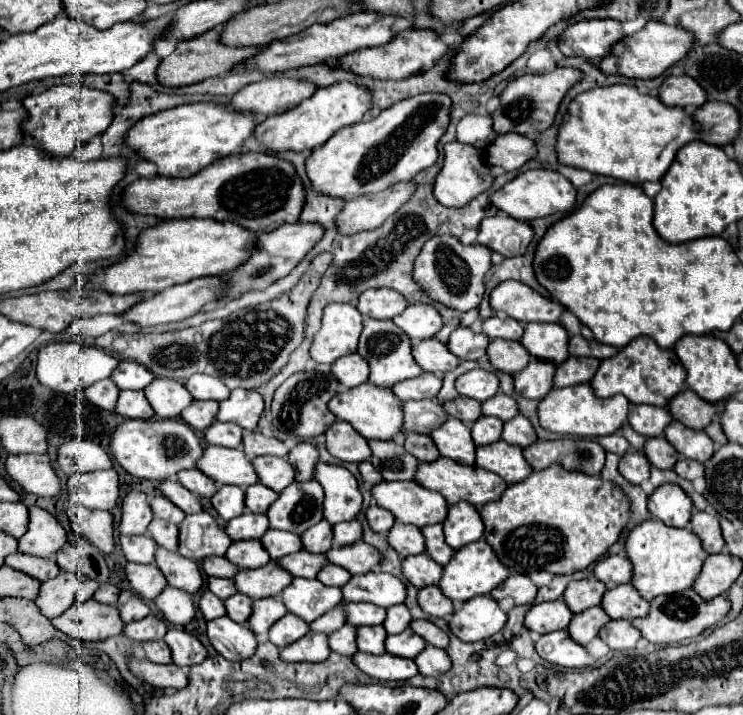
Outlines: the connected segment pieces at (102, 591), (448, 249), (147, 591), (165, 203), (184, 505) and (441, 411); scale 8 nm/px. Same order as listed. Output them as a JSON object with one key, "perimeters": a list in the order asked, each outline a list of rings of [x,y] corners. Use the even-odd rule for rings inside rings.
{"perimeters":[[[[101,584],[101,588],[97,590],[97,596],[93,596],[93,598],[101,604],[117,604],[119,588],[113,584]]],[[[433,236],[415,260],[415,282],[437,302],[455,310],[473,310],[485,294],[485,276],[491,270],[491,250],[481,244],[463,246],[455,236]]],[[[131,562],[125,566],[125,572],[127,572],[127,580],[129,580],[133,592],[137,592],[145,600],[155,600],[167,586],[167,580],[165,580],[163,572],[157,568],[157,564]]],[[[237,152],[209,164],[189,178],[139,178],[125,188],[123,204],[131,212],[153,214],[159,218],[197,216],[229,220],[261,234],[299,220],[305,206],[305,186],[289,160],[267,152]]],[[[169,478],[169,480],[163,480],[161,482],[161,492],[163,496],[167,496],[175,506],[179,506],[185,514],[197,514],[203,510],[199,498],[189,492],[187,488],[183,488],[175,478]]],[[[419,400],[419,402],[405,402],[405,432],[421,432],[429,434],[431,430],[439,428],[447,420],[447,412],[443,402],[439,400]]]]}

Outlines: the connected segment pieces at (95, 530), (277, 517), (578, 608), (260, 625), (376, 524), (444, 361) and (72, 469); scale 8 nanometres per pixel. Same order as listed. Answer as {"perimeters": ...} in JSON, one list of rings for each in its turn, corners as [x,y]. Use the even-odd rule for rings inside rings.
{"perimeters":[[[[75,506],[75,508],[69,508],[69,518],[71,518],[71,528],[79,538],[89,540],[103,554],[111,554],[115,550],[111,512]]],[[[317,480],[293,482],[267,510],[269,526],[303,534],[323,518],[325,492]]],[[[585,578],[585,580],[569,582],[563,598],[573,612],[583,612],[591,606],[601,604],[605,592],[607,592],[607,586],[601,584],[597,578]]],[[[259,598],[253,600],[253,616],[249,620],[249,628],[257,636],[265,636],[265,632],[287,614],[287,608],[281,598]]],[[[369,506],[365,516],[367,516],[371,528],[375,532],[381,532],[381,534],[387,534],[395,524],[395,516],[391,512],[387,512],[385,508],[379,508],[379,506]]],[[[427,338],[427,340],[421,340],[419,344],[415,344],[413,356],[425,372],[433,372],[433,374],[445,374],[445,372],[457,368],[461,362],[447,348],[447,344],[439,342],[437,338]]],[[[89,440],[65,442],[59,448],[57,462],[65,474],[81,474],[81,472],[113,468],[111,456],[99,444]]]]}

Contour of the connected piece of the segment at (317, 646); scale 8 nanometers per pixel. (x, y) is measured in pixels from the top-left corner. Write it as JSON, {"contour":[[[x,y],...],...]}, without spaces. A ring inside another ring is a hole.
{"contour":[[[311,630],[301,640],[281,648],[281,658],[287,662],[321,662],[329,656],[329,652],[329,636]]]}

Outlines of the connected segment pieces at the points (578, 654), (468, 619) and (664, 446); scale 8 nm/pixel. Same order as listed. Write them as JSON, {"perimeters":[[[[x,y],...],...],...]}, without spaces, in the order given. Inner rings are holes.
{"perimeters":[[[[557,630],[553,634],[543,634],[537,642],[535,648],[539,656],[551,664],[557,666],[567,666],[567,668],[585,668],[593,666],[597,662],[595,656],[591,656],[585,646],[577,644],[575,640],[569,638],[567,630]]],[[[475,596],[463,602],[449,626],[455,636],[463,642],[477,642],[497,634],[507,624],[507,612],[501,610],[499,602],[491,596]]],[[[663,436],[649,438],[645,442],[645,456],[655,468],[661,468],[661,470],[671,470],[679,460],[679,452],[675,452],[673,446]]]]}

